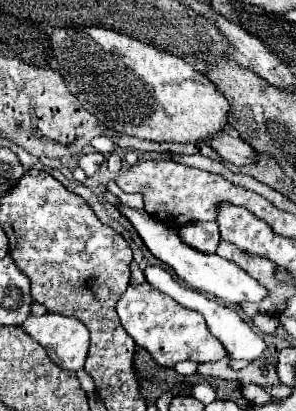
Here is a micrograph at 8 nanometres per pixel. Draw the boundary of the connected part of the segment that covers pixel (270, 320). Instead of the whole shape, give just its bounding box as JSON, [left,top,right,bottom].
[253,313,279,333]

